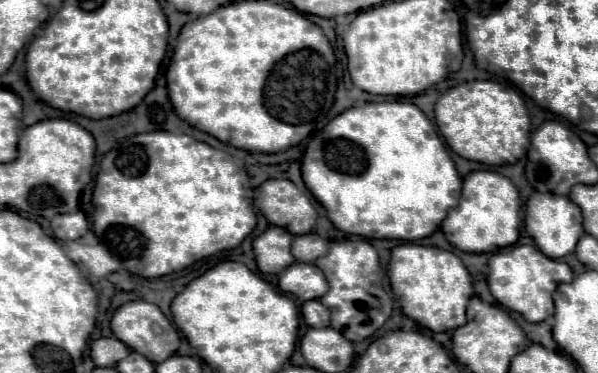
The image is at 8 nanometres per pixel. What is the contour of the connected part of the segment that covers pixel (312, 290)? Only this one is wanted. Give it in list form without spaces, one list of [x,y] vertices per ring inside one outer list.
[[[293,263],[293,267],[287,267],[279,277],[278,287],[301,301],[321,299],[329,291],[323,271],[311,263]]]

